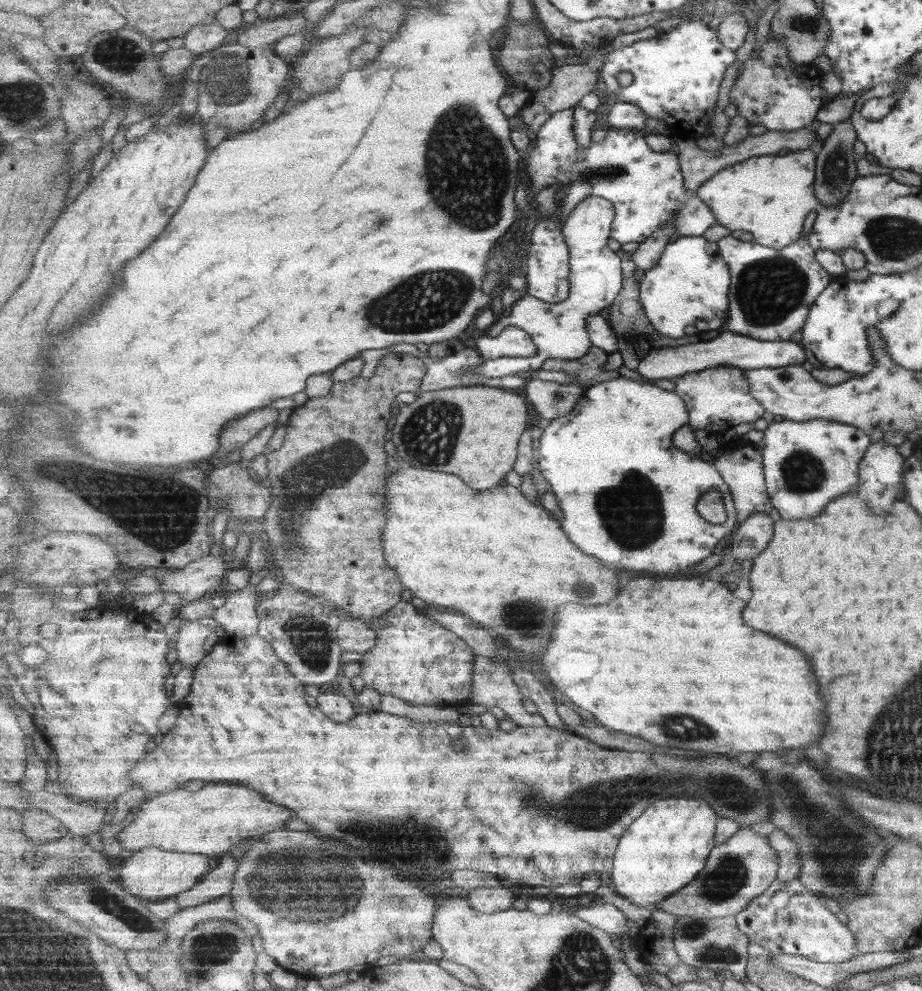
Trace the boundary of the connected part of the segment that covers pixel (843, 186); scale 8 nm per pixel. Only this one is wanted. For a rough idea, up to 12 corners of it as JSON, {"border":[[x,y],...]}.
{"border":[[841,120],[816,149],[814,192],[838,205],[858,175],[856,134]]}

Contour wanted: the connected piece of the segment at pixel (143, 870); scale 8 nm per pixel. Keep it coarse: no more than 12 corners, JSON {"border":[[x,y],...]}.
{"border":[[149,847],[117,877],[144,903],[176,898],[209,870],[210,855]]}

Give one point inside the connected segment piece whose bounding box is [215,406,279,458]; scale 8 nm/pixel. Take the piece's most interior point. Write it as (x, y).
(237, 432)

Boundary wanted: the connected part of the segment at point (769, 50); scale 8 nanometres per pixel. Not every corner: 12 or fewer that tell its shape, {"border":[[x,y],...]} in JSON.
{"border":[[769,33],[729,93],[767,131],[809,127],[827,101],[814,64]]}

